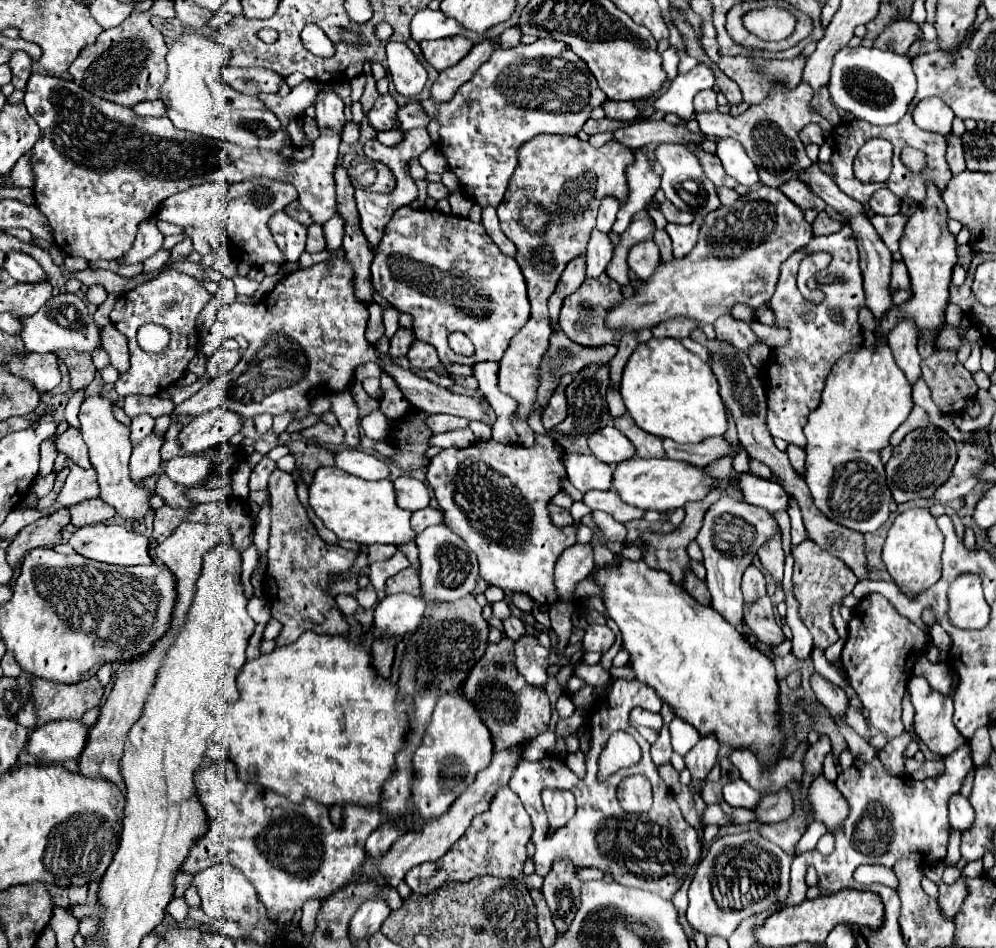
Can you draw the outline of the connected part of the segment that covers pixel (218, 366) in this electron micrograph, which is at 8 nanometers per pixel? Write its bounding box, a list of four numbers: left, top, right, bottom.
[206,348,240,378]

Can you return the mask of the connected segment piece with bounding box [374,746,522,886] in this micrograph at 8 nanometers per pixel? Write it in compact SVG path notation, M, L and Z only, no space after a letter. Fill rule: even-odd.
M522 746L518 748L510 748L510 750L504 750L504 752L496 752L492 756L492 762L488 768L484 768L474 784L460 796L454 800L454 804L438 818L432 818L432 820L426 820L424 828L418 830L418 832L406 832L400 840L396 840L396 844L392 844L390 852L384 856L384 860L380 858L378 862L374 862L374 868L384 872L388 876L388 882L392 886L398 886L406 872L418 864L424 864L424 862L436 862L440 856L444 856L448 852L448 848L468 830L470 822L474 820L474 816L478 816L480 812L486 812L488 810L488 804L492 802L492 796L496 796L496 792L500 790L500 786L506 786L508 780L512 778L512 772L516 768L516 764L520 762L522 758Z

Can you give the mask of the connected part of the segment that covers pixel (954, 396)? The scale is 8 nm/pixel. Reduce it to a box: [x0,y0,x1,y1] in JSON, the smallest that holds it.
[922,348,978,414]

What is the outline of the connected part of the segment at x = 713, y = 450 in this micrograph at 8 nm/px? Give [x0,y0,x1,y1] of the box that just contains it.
[664,436,740,468]

